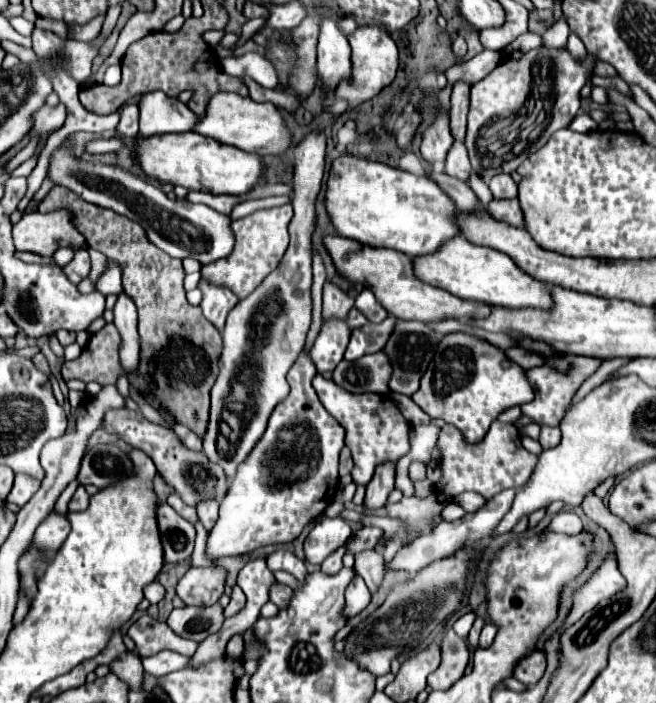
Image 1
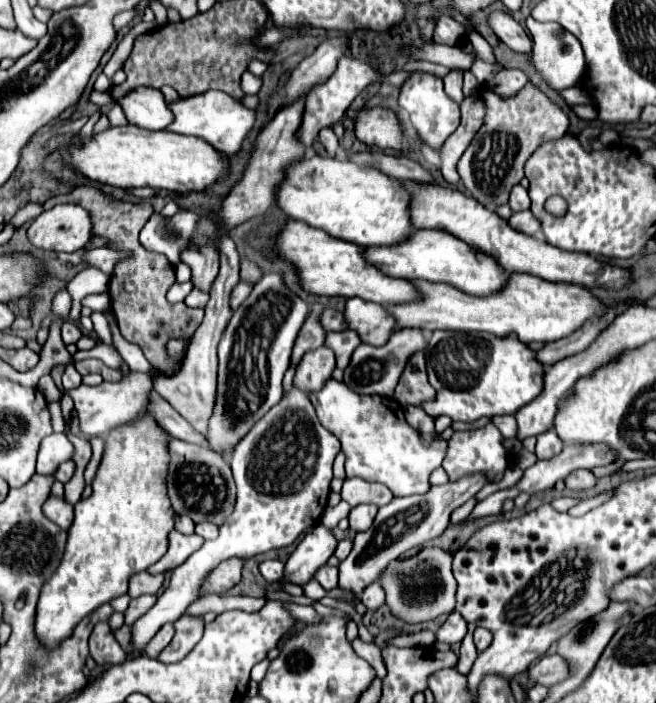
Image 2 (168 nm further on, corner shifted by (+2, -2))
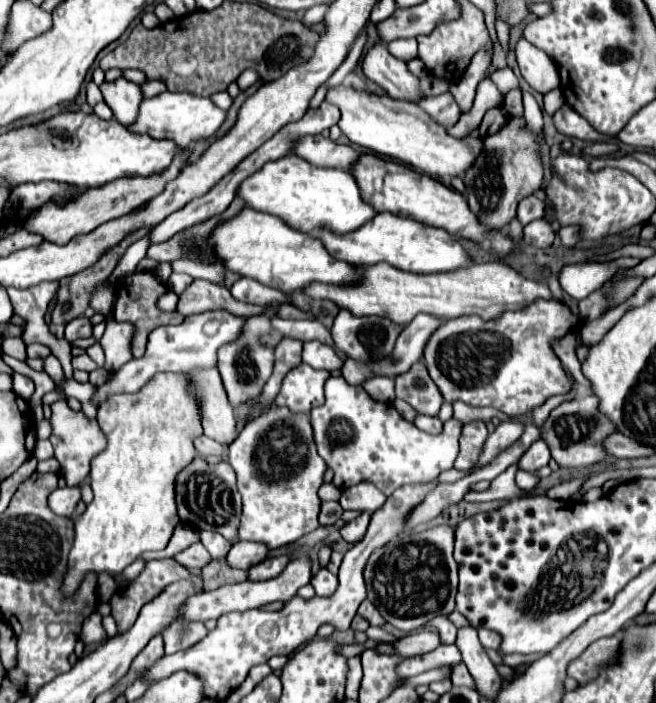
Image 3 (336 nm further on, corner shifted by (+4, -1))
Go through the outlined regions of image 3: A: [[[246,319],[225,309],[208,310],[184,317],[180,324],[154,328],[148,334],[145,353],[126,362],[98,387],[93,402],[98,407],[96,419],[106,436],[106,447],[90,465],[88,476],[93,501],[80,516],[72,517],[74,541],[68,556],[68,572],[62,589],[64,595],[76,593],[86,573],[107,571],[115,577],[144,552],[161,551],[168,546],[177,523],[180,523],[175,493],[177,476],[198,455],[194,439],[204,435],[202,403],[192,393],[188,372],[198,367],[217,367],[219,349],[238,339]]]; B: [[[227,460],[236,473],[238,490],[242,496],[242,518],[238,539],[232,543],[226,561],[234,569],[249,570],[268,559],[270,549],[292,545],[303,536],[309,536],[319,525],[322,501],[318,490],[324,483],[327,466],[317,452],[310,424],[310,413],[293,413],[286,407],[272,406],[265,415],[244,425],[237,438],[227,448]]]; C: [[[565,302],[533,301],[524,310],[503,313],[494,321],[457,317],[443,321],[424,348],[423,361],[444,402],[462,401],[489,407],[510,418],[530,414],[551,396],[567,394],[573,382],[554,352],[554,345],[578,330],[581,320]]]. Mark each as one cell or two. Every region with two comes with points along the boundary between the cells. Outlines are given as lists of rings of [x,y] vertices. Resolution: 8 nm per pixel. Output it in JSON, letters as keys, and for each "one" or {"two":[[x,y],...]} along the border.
{"A":{"two":[[187,374],[182,372],[158,372],[137,391],[114,393],[97,406]]},"B":{"two":[[237,540],[259,541],[270,548]]},"C":"one"}

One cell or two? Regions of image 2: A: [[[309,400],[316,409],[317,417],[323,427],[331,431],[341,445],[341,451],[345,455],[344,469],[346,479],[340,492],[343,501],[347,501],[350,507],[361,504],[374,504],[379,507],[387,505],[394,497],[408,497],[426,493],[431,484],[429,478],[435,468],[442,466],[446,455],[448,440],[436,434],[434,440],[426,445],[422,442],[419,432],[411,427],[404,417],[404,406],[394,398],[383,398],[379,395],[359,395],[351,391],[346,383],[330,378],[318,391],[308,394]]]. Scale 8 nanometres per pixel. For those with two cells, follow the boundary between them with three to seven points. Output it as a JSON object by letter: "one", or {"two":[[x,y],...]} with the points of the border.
{"A":{"two":[[346,478],[359,476],[368,482],[381,482],[394,496]]}}

